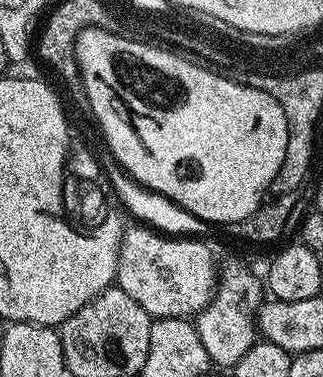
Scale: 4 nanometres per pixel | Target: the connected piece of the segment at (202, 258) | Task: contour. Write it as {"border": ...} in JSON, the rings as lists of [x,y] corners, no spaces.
{"border":[[[144,224],[125,225],[124,233],[120,235],[120,251],[116,265],[115,285],[126,296],[131,296],[146,308],[146,312],[157,318],[187,318],[205,310],[208,301],[212,299],[212,291],[218,281],[218,266],[212,263],[212,254],[204,240],[193,240],[191,237],[165,236]]]}

